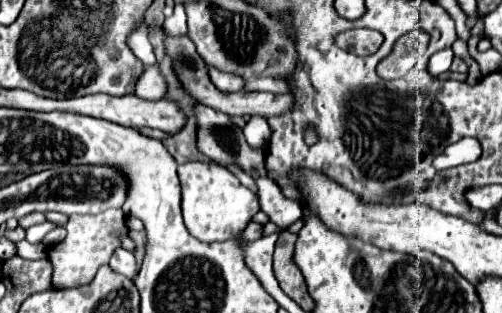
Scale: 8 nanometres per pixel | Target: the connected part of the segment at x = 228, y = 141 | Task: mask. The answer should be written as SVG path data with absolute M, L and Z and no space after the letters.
M202 103L194 105L194 115L196 115L196 147L200 153L204 153L206 157L210 157L216 163L222 165L238 165L244 173L248 173L252 179L258 177L268 177L268 169L266 169L266 153L264 149L256 149L250 147L244 139L244 133L240 127L234 125L230 115L224 115L222 111L210 109Z

